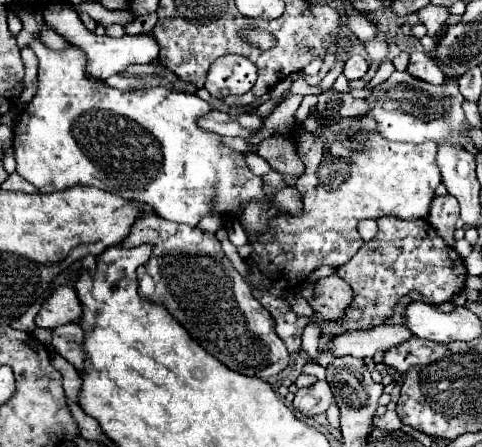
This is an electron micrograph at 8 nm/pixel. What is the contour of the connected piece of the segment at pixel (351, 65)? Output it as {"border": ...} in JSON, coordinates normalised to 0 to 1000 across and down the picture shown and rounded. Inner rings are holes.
{"border":[[[732,121],[732,125],[724,125],[724,134],[716,139],[712,166],[720,170],[720,179],[737,179],[737,174],[753,174],[753,170],[761,166],[761,157],[766,157],[766,139],[761,139],[753,125]]]}

